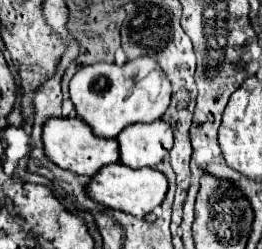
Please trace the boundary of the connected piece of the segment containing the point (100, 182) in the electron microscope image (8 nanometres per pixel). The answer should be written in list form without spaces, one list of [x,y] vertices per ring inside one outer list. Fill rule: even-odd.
[[[113,163],[103,167],[99,175],[91,177],[87,191],[97,203],[103,203],[123,213],[131,213],[135,217],[143,217],[163,203],[167,193],[167,177],[157,169],[129,169],[127,165]]]

